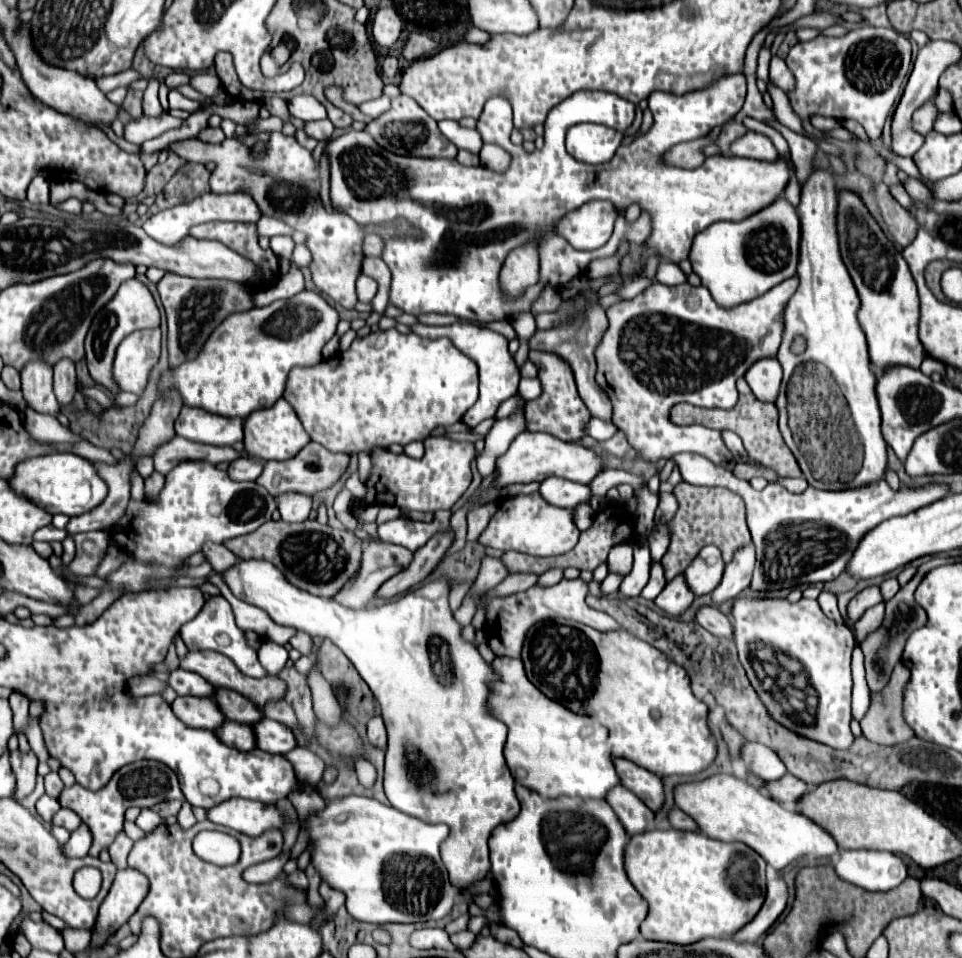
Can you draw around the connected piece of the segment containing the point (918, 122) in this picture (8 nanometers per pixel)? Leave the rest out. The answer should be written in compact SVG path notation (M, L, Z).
M925 104L925 106L921 106L915 114L913 114L913 118L911 118L911 126L913 126L913 130L917 130L919 134L927 134L927 132L931 132L931 128L933 128L933 120L935 120L935 116L937 116L937 106L935 104Z

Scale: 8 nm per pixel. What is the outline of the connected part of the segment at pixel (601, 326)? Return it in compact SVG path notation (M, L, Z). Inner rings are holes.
M579 276L575 280L571 280L569 284L565 284L563 288L559 288L563 300L575 296L575 294L583 294L585 298L589 298L593 302L593 306L577 316L571 324L567 326L561 326L561 328L553 328L553 330L537 330L535 336L529 340L529 348L531 350L539 350L539 352L551 352L551 354L557 354L561 360L565 360L571 370L573 370L573 376L575 376L575 382L577 382L577 390L579 390L579 396L581 400L585 402L585 406L589 408L591 416L595 418L601 418L601 420L611 420L611 414L613 414L613 406L609 402L609 396L607 392L595 382L595 350L597 350L597 342L601 342L601 334L605 332L607 328L607 316L605 316L605 310L601 310L597 306L597 296L593 292L587 290L587 278L585 276Z

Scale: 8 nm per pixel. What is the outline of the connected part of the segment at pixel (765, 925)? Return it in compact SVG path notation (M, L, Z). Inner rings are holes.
M777 876L775 880L771 880L767 884L765 902L763 902L759 914L753 918L753 922L749 922L737 934L733 934L733 940L737 940L737 942L755 942L757 938L761 938L773 926L773 922L781 916L781 912L785 910L787 898L789 898L787 884L785 884L783 876Z

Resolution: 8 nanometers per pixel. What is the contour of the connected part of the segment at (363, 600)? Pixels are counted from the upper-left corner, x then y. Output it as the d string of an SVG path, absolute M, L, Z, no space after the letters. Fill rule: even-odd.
M381 540L365 544L363 562L357 578L349 586L345 586L337 596L333 596L333 600L349 608L361 608L369 604L381 584L387 582L393 574L401 572L411 562L411 558L413 552L405 550L405 546Z

